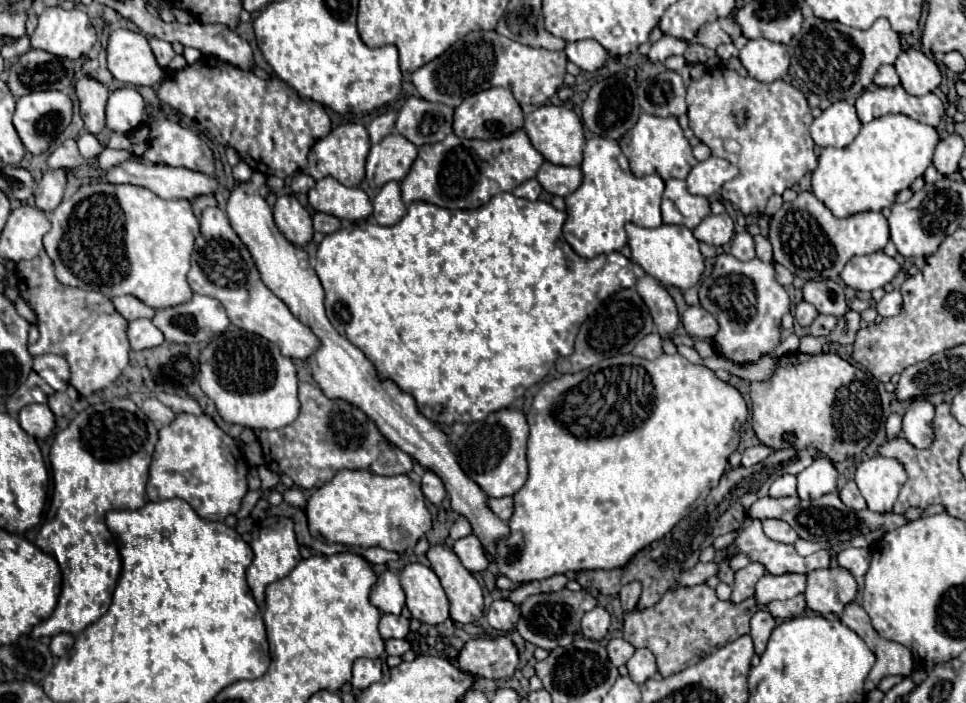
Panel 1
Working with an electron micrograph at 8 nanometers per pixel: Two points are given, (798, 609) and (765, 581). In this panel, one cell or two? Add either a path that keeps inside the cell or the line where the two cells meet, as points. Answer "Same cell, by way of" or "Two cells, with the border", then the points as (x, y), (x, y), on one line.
Two cells, with the border (767, 606), (770, 602), (773, 602), (774, 600), (787, 600), (790, 598), (794, 598), (794, 596), (799, 596), (800, 594), (804, 595)

